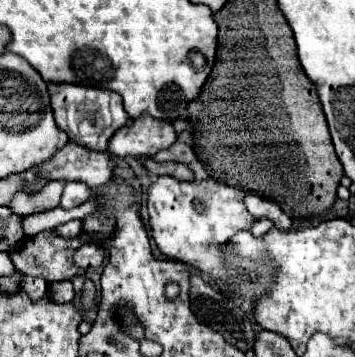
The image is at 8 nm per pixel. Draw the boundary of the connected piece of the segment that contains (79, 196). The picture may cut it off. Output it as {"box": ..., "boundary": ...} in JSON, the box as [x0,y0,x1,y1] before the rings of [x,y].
{"box":[61,183,93,209],"boundary":[[[67,183],[63,197],[61,197],[61,207],[71,209],[77,205],[83,205],[91,195],[93,195],[93,191],[85,183]]]}

